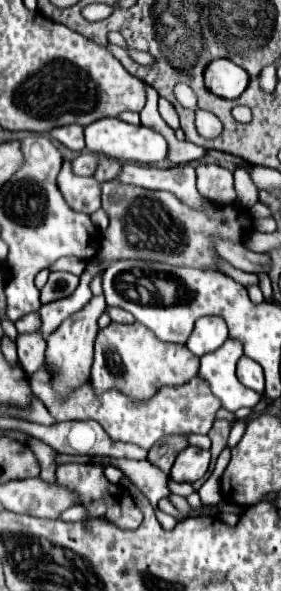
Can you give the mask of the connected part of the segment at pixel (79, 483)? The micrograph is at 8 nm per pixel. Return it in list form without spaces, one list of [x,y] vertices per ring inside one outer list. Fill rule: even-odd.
[[[66,463],[60,465],[56,471],[56,479],[78,493],[80,503],[88,509],[90,519],[106,519],[122,529],[138,529],[142,523],[142,513],[136,507],[132,495],[122,489],[120,485],[112,485],[106,477],[104,477],[104,465],[100,463],[90,463],[90,465],[80,465],[80,463]]]

